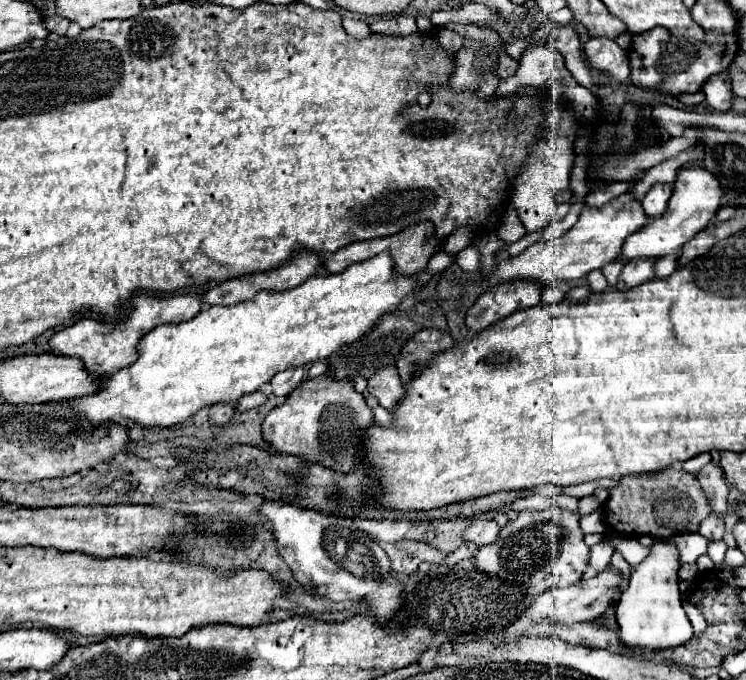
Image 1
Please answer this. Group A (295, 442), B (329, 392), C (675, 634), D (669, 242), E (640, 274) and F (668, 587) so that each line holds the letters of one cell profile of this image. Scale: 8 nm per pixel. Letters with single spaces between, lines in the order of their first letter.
A B
C F
D
E

